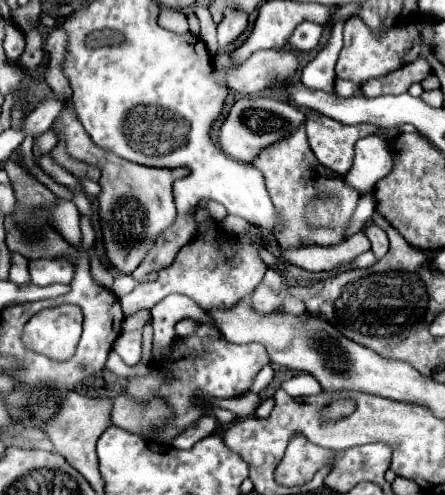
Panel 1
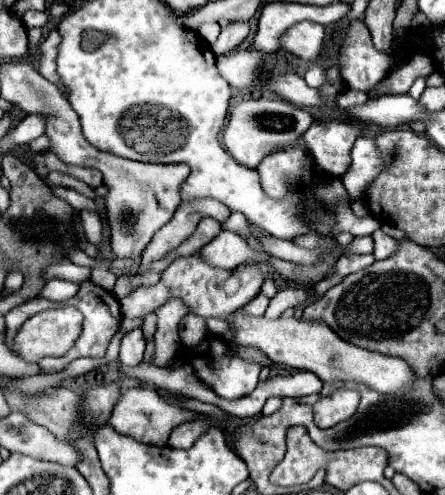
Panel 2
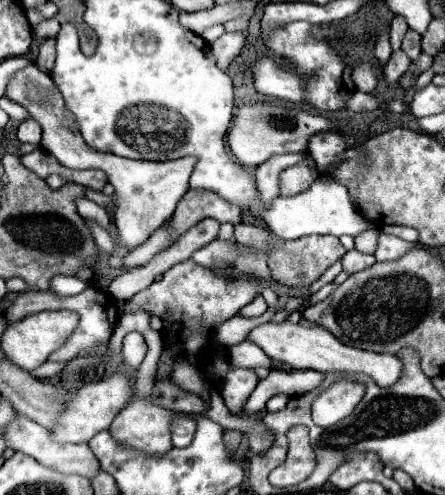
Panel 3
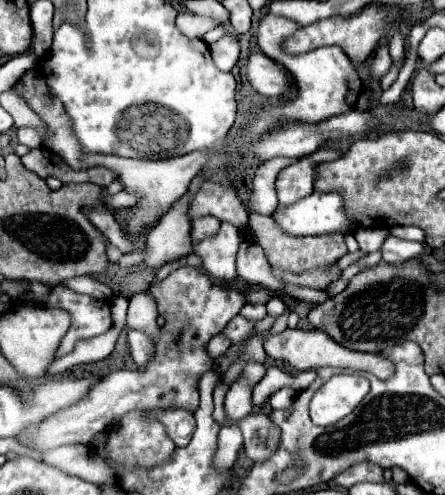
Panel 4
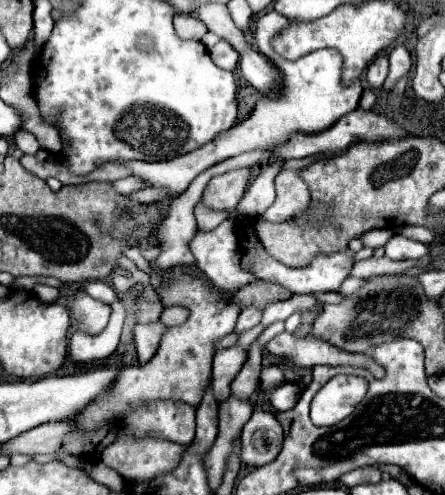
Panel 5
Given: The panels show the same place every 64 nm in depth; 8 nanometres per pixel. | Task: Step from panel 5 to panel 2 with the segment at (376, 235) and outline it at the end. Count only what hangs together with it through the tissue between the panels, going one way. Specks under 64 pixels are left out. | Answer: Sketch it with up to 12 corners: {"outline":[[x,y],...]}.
{"outline":[[372,236],[354,238],[354,242],[342,250],[342,254],[372,254]]}

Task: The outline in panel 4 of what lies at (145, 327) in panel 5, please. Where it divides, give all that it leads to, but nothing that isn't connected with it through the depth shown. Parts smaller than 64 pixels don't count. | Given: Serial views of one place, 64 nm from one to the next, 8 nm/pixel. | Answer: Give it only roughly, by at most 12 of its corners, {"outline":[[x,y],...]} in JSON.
{"outline":[[142,330],[128,332],[130,354],[144,366],[156,342]]}

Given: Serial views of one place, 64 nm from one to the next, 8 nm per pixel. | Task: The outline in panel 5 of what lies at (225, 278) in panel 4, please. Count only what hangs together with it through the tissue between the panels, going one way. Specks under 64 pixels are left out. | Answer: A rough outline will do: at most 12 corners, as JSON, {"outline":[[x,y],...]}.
{"outline":[[232,220],[190,242],[200,268],[220,292],[258,280],[240,268]]}

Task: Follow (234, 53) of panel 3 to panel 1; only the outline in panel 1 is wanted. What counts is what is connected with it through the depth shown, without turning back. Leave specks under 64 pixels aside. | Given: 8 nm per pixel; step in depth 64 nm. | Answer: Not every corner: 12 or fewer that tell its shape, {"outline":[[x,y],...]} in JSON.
{"outline":[[226,10],[218,46],[230,46],[248,26],[244,12]]}

